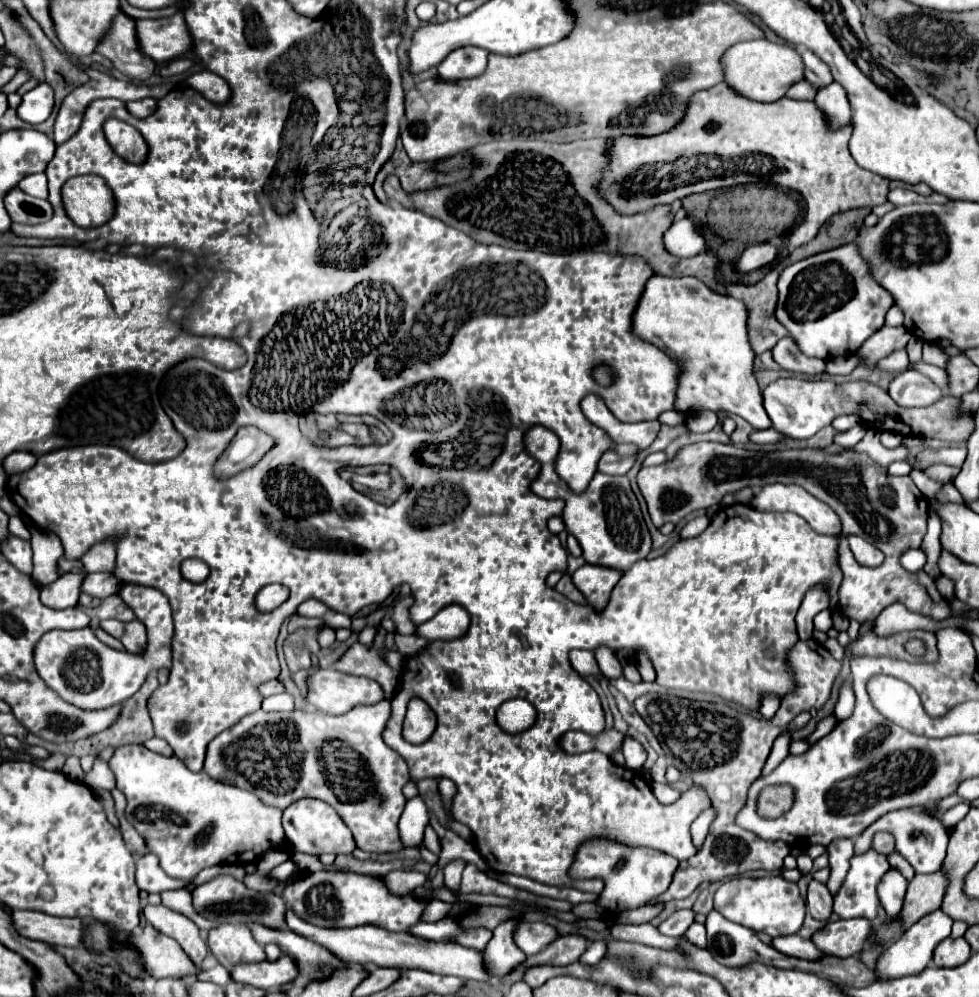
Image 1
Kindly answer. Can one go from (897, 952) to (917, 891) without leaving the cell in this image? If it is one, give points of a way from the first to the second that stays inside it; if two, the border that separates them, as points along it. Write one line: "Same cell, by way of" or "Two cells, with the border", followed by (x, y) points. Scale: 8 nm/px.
Two cells, with the border (888, 945), (896, 937), (901, 936), (906, 929), (914, 925), (916, 921), (922, 919), (924, 915), (928, 915), (933, 910), (941, 908)

